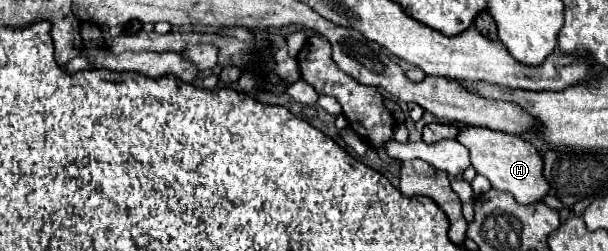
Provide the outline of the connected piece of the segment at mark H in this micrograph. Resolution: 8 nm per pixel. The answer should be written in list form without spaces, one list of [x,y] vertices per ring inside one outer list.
[[[486,127],[462,129],[458,141],[470,149],[472,167],[476,169],[476,173],[488,177],[492,189],[512,193],[518,203],[540,203],[542,197],[550,193],[550,185],[542,175],[542,157],[530,141]]]

